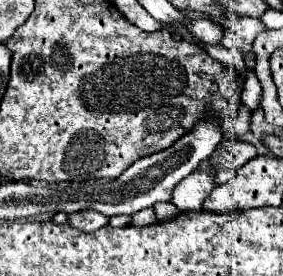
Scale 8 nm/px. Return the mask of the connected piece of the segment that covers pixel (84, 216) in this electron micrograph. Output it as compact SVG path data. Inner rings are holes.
M80 210L80 212L70 214L68 224L76 226L82 232L94 232L94 230L108 224L108 216L104 216L104 214L96 212L96 210Z

